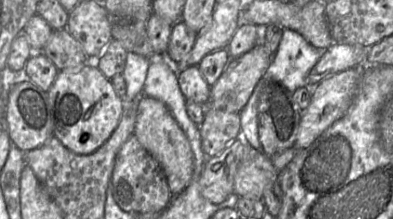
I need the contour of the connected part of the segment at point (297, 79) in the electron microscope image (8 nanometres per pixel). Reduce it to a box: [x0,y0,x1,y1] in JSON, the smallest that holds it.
[264,28,324,91]

